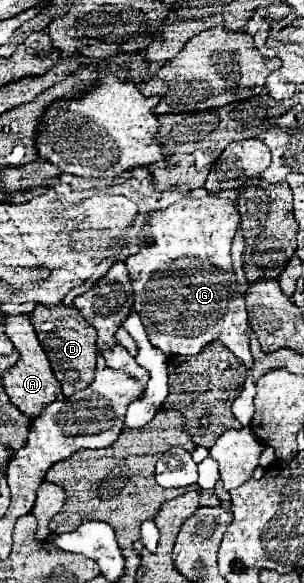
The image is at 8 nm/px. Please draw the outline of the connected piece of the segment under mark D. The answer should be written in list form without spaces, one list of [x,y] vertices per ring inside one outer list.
[[[37,304],[31,314],[31,324],[37,332],[37,338],[51,362],[55,378],[63,386],[63,394],[71,396],[77,390],[89,386],[95,378],[95,360],[97,360],[97,334],[95,328],[79,314],[79,310],[69,306],[43,306]]]

